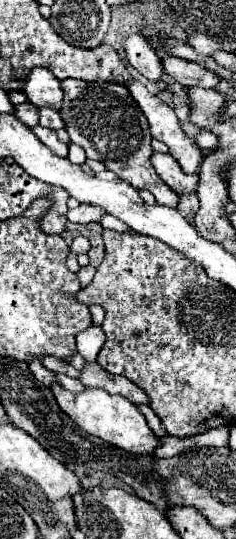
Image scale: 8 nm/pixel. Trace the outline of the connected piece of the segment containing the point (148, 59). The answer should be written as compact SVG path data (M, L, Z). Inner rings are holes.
M128 35L126 39L126 57L128 63L138 69L148 81L160 81L164 69L158 59L158 55L152 51L152 47L144 41L140 35Z

